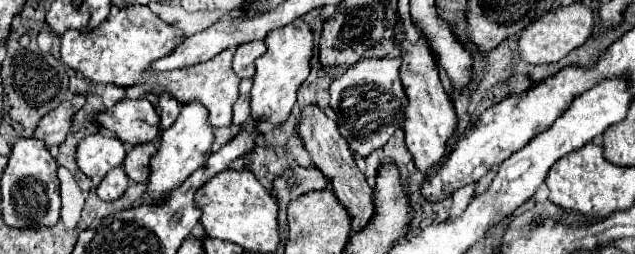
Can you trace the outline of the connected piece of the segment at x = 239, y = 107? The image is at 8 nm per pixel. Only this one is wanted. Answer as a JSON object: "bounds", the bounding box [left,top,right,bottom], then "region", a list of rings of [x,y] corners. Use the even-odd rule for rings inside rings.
{"bounds":[231,79,251,127],"region":[[[243,79],[241,85],[239,85],[239,99],[233,105],[233,119],[231,119],[233,125],[241,127],[249,119],[249,115],[251,115],[249,91],[251,91],[251,79]]]}

